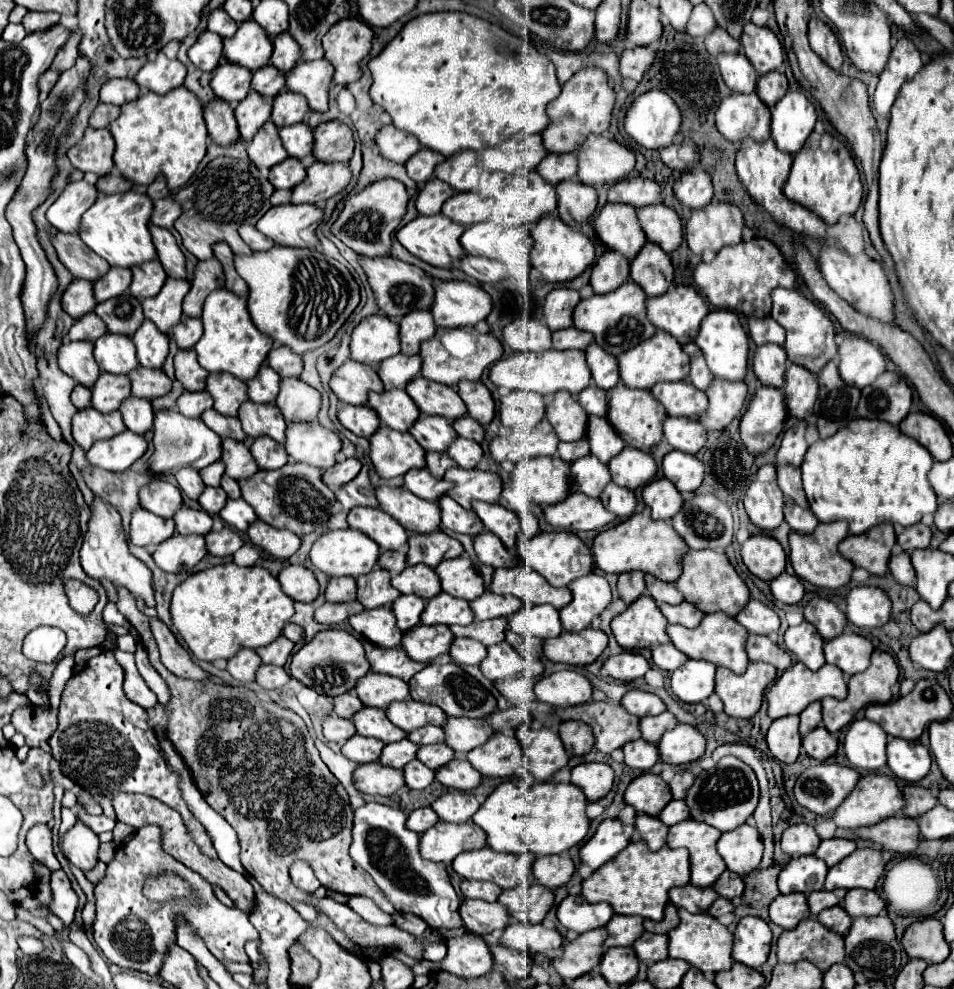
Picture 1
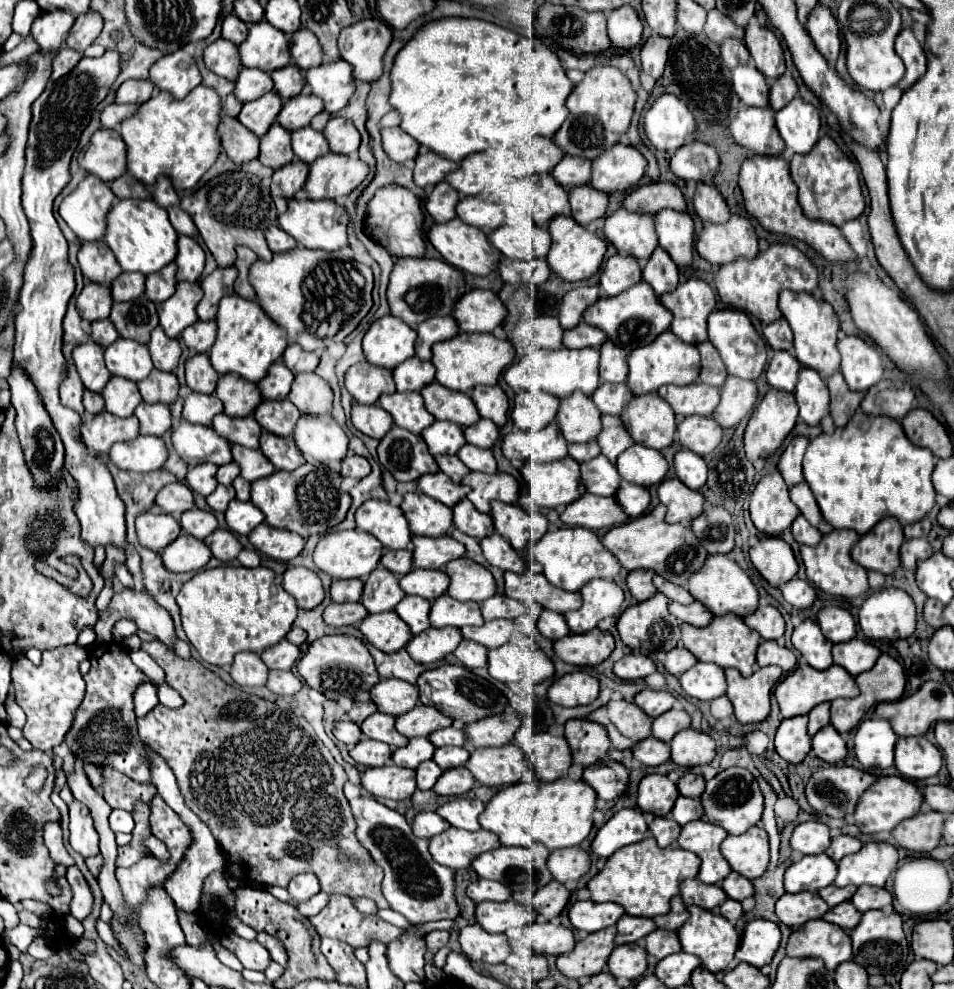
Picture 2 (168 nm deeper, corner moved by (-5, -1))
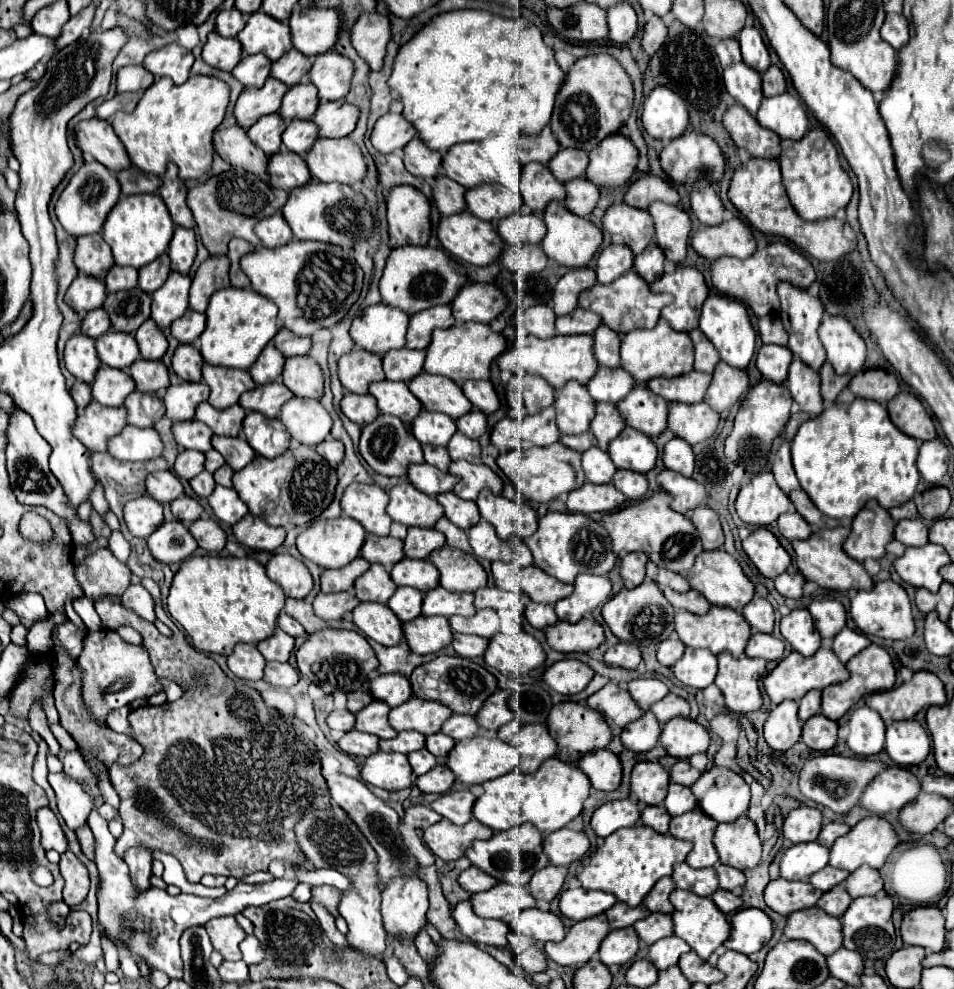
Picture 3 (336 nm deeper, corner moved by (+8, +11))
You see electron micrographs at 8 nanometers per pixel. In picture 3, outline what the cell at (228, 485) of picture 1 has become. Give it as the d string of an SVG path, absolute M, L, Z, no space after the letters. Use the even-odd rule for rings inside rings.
M225 464L225 466L221 466L221 468L219 468L213 476L215 476L215 482L217 482L217 484L221 484L221 486L227 486L227 488L229 488L229 486L231 486L231 476L233 476L233 470Z

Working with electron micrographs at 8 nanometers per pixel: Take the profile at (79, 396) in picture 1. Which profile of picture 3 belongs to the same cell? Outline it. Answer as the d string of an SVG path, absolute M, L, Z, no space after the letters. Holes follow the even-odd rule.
M77 380L73 384L73 388L71 388L71 396L73 396L73 400L75 400L75 404L79 408L85 408L91 402L91 386L81 382L81 380Z

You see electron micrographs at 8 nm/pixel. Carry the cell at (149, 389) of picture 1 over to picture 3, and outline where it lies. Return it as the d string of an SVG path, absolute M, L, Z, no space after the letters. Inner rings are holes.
M139 358L129 368L129 374L135 380L139 392L157 392L169 386L169 370L163 362Z

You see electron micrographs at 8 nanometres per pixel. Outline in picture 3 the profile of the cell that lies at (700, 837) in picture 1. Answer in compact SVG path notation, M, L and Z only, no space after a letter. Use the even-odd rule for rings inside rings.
M697 808L681 816L673 816L669 824L669 834L681 840L689 840L693 844L693 850L685 860L689 866L709 868L719 860L717 850L713 846L715 828L717 828L717 822Z

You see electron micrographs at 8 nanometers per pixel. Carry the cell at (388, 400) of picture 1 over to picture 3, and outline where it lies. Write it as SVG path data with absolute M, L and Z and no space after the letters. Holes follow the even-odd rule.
M373 382L369 386L369 394L377 398L377 406L381 414L391 414L403 420L405 424L413 422L421 412L421 402L409 392L405 382Z

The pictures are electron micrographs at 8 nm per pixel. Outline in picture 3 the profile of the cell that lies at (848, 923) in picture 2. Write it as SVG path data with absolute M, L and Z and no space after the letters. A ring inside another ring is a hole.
M837 884L837 886L831 888L829 892L825 892L825 894L819 898L819 902L817 902L817 906L819 906L821 910L825 910L827 914L831 914L831 916L835 916L835 918L841 918L841 916L845 914L845 910L849 908L849 904L851 904L851 896L849 896L847 890L843 888L843 884Z

